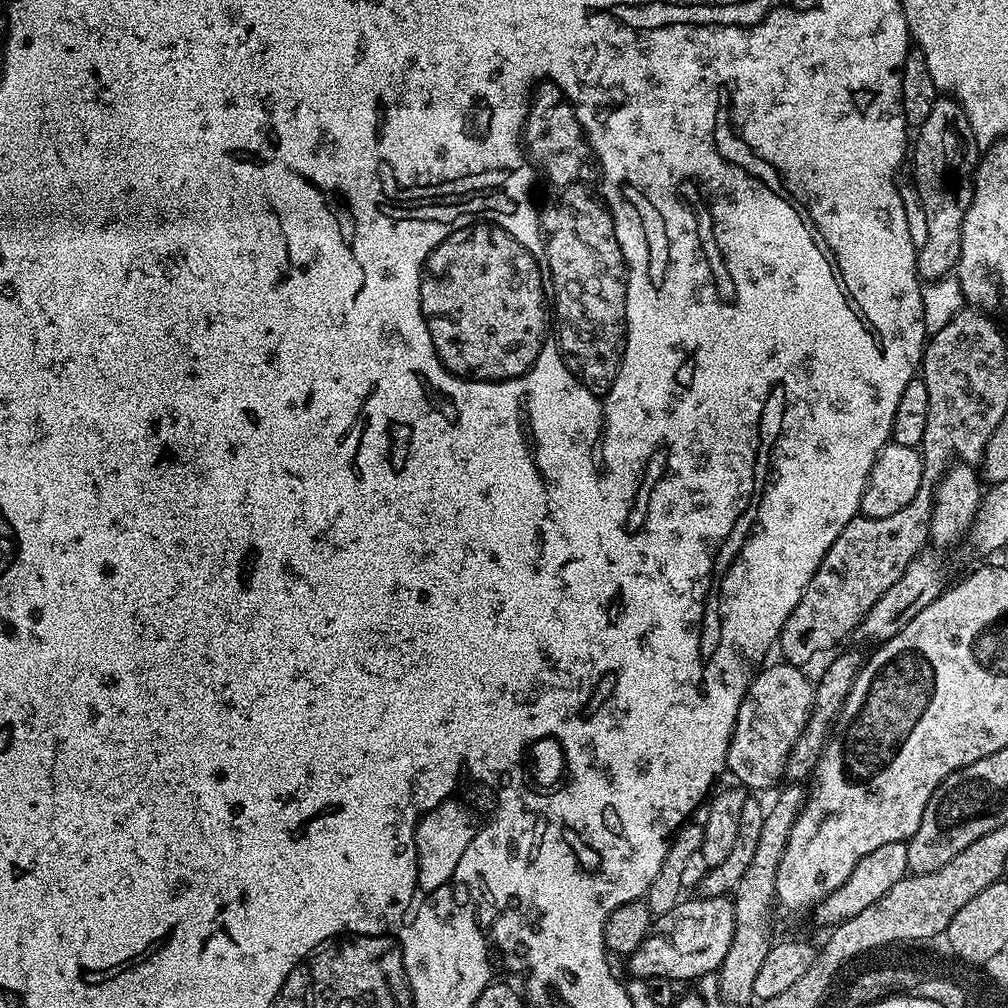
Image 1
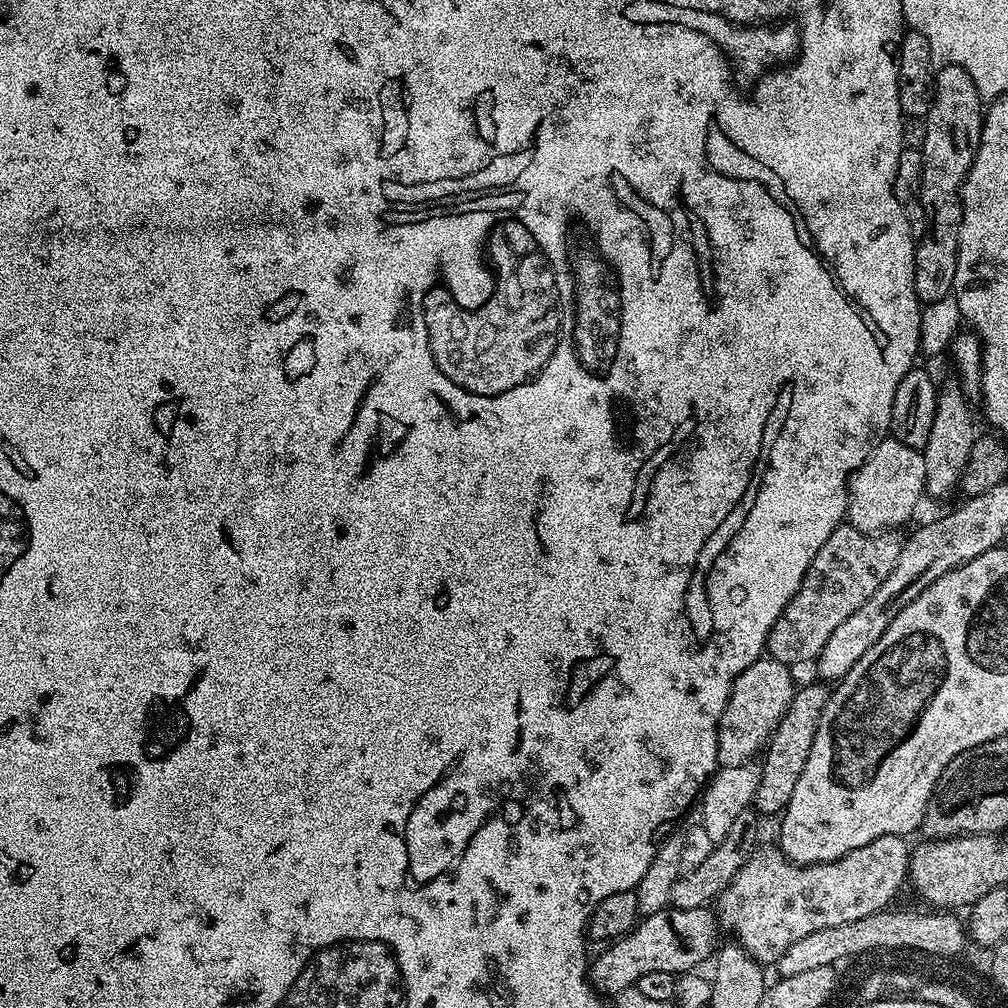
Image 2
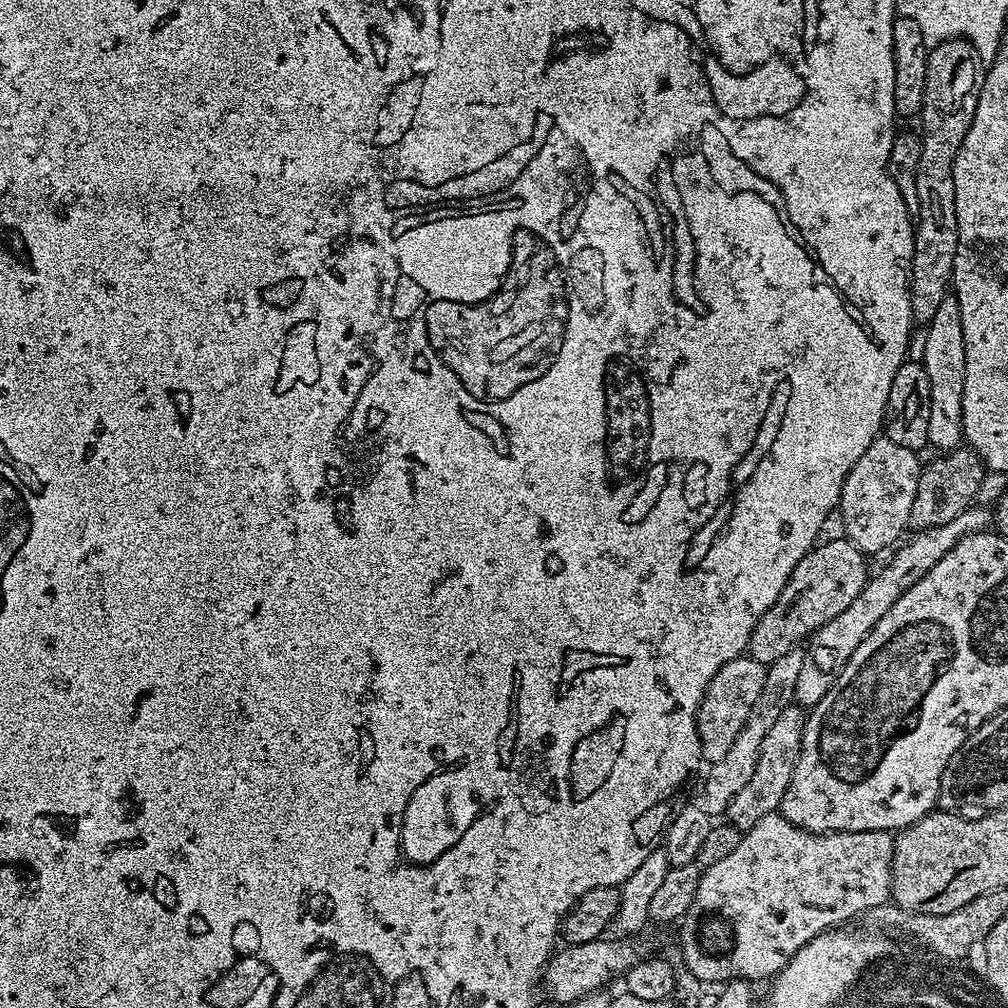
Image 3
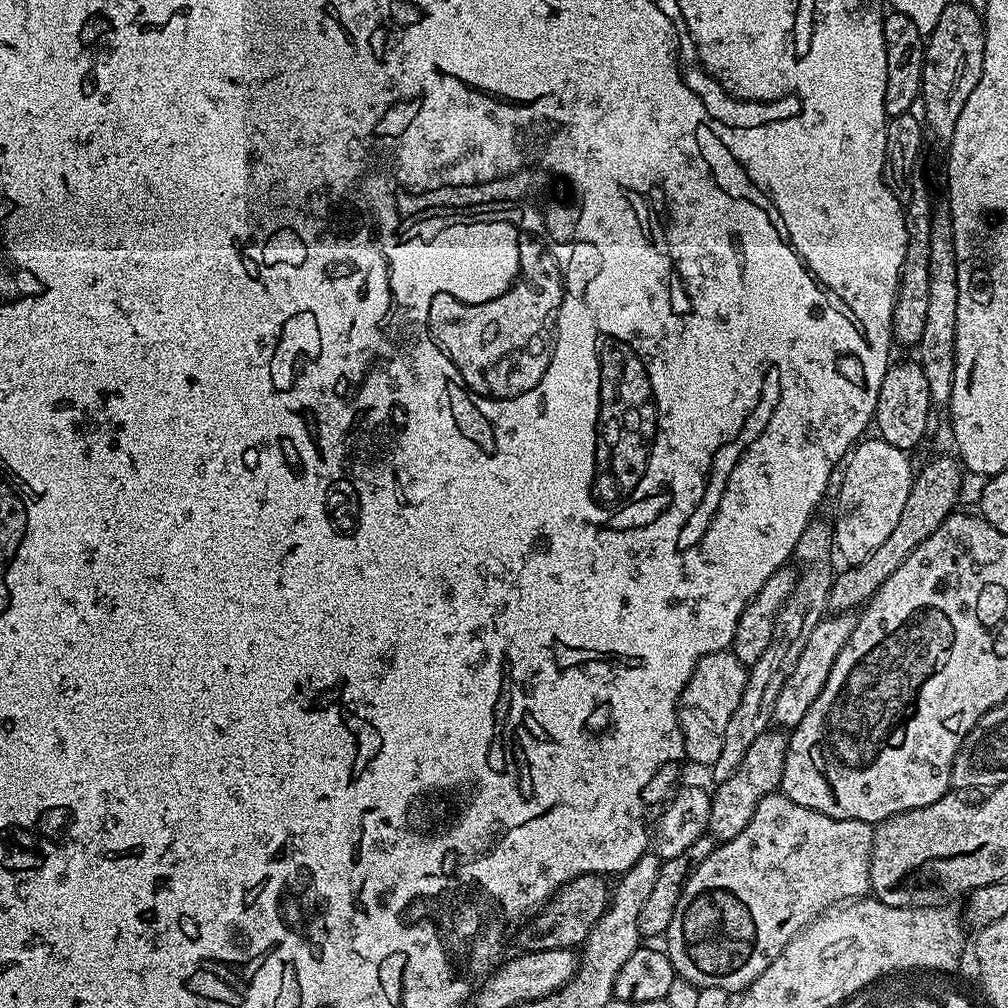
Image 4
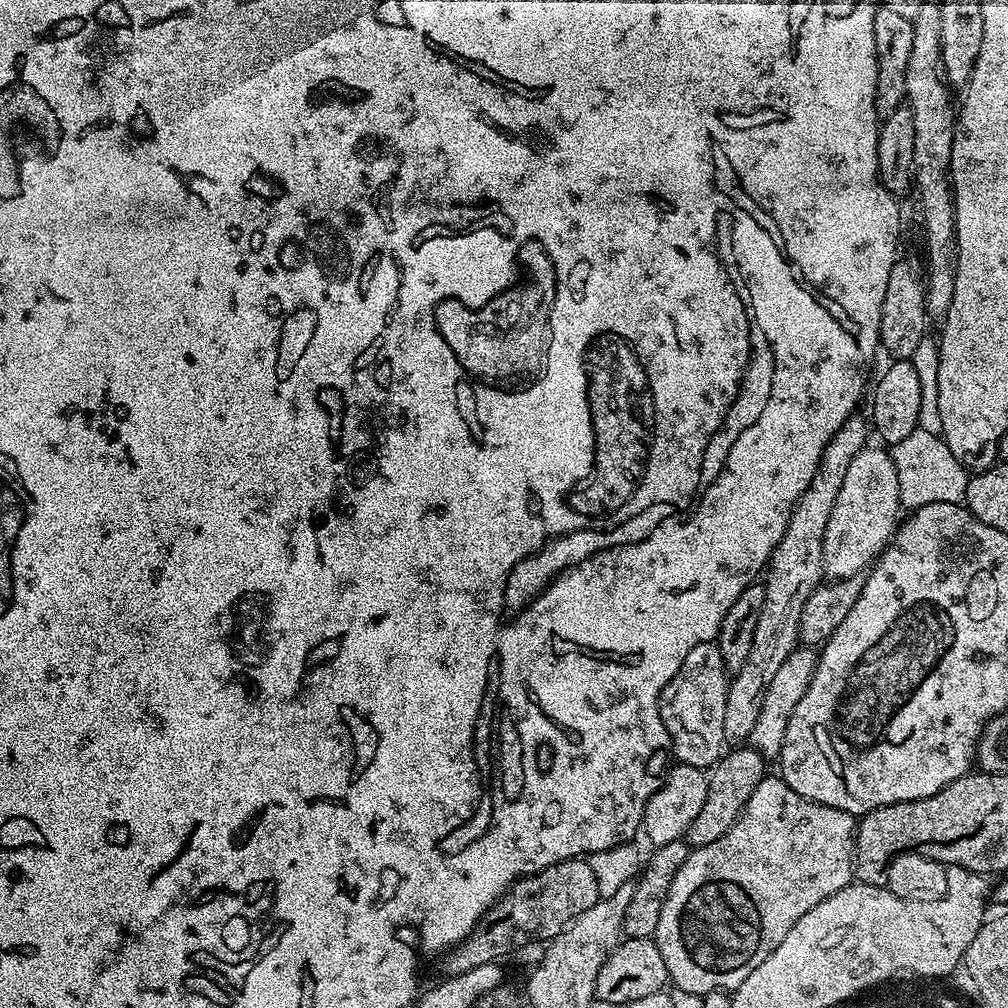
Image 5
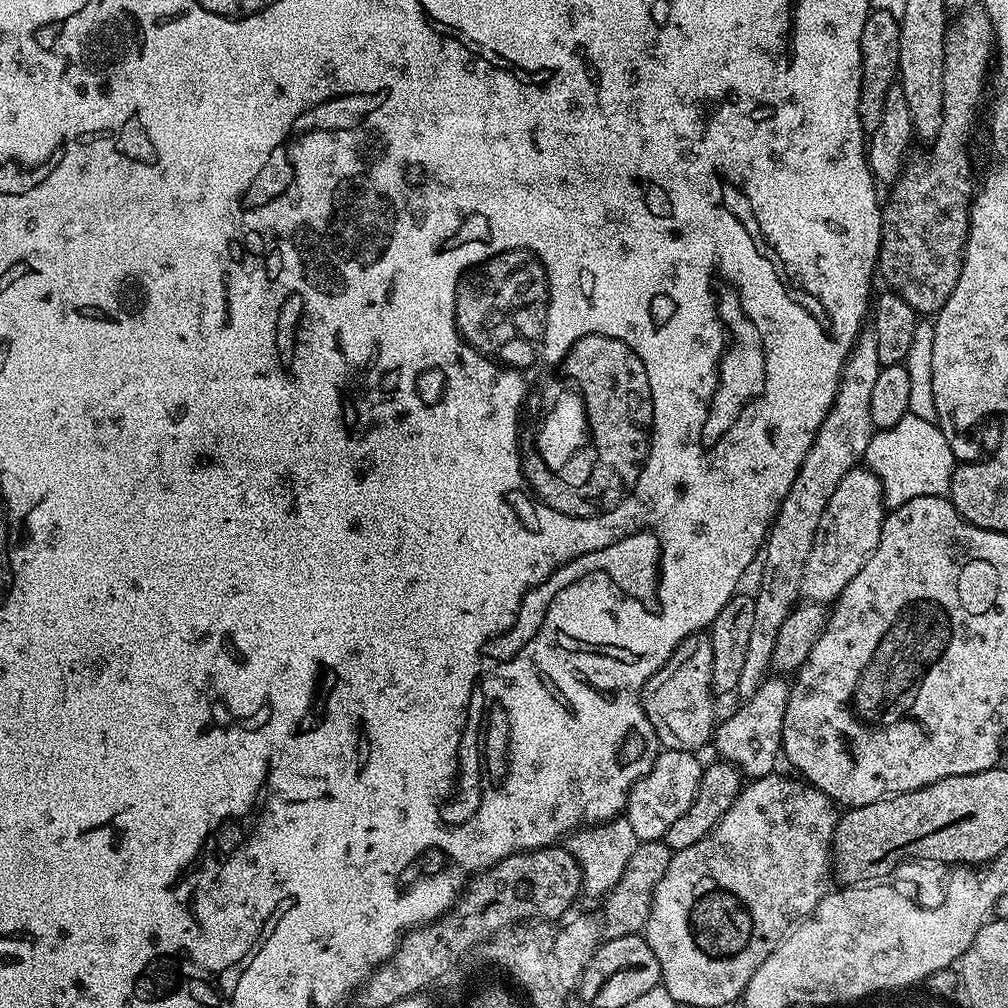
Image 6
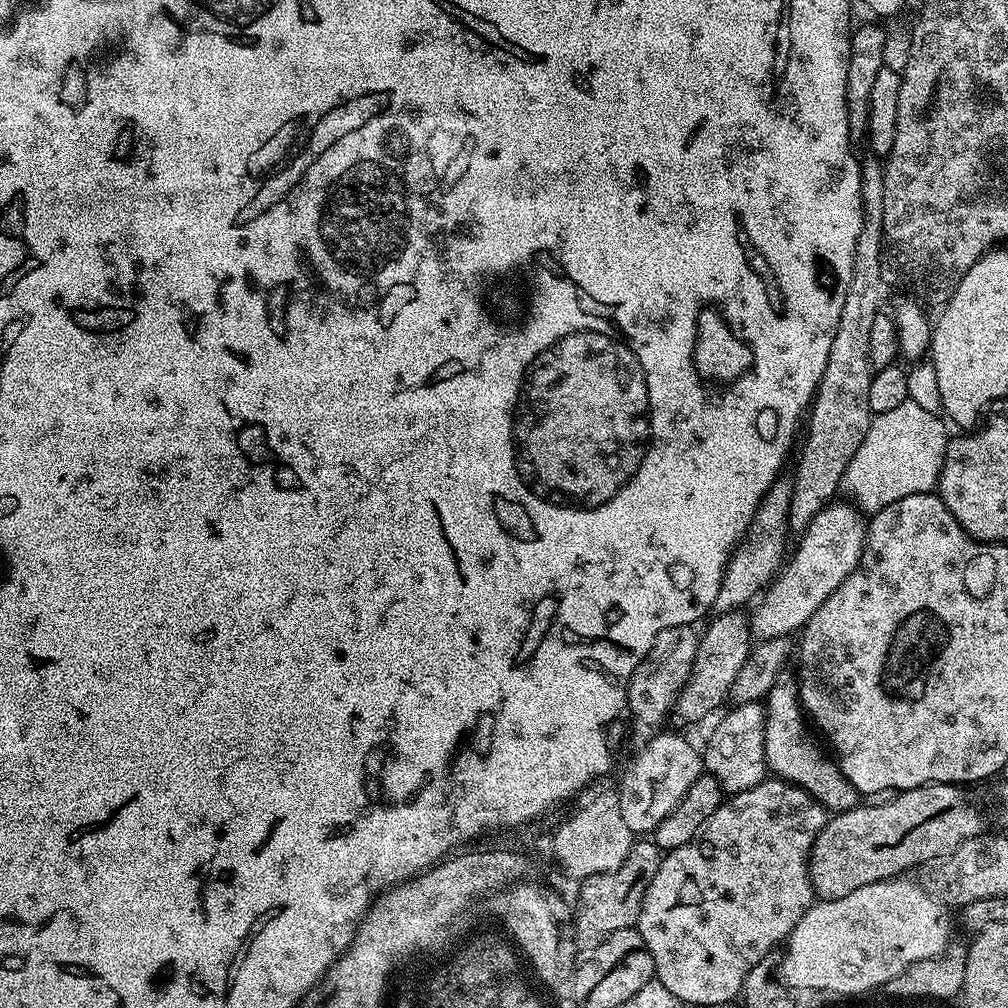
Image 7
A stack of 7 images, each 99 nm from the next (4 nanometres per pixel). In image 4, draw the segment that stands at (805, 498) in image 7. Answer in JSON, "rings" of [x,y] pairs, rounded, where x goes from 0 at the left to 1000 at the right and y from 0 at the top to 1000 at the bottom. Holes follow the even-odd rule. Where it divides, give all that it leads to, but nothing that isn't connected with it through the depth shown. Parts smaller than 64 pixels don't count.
{"rings":[[[808,514],[796,526],[796,534],[792,534],[792,542],[788,549],[789,555],[795,556],[798,560],[806,560],[799,567],[793,568],[788,585],[784,593],[774,608],[770,611],[770,620],[764,641],[760,641],[760,646],[756,648],[756,653],[748,657],[742,663],[742,676],[740,685],[736,688],[736,696],[732,704],[724,711],[724,717],[720,720],[720,733],[716,736],[716,748],[712,748],[712,756],[704,759],[707,775],[713,776],[724,772],[724,768],[730,766],[730,761],[740,752],[740,744],[744,741],[744,736],[752,732],[752,728],[762,725],[767,717],[766,701],[768,696],[772,696],[772,685],[784,673],[792,653],[796,650],[796,645],[800,642],[800,637],[804,629],[808,629],[808,621],[816,615],[822,606],[821,590],[825,580],[826,564],[821,564],[821,551],[827,548],[827,528],[821,520],[814,514]]]}

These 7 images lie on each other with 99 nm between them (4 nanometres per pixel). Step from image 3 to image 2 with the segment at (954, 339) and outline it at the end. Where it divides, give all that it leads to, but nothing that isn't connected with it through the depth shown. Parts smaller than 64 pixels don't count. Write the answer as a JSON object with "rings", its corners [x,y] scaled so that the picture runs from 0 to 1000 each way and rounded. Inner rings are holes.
{"rings":[[[943,375],[932,382],[927,407],[927,423],[923,423],[923,435],[915,445],[919,458],[919,478],[917,487],[923,493],[933,496],[944,487],[949,487],[962,454],[962,446],[966,446],[966,438],[970,436],[968,417],[960,407],[957,386],[951,376]]]}

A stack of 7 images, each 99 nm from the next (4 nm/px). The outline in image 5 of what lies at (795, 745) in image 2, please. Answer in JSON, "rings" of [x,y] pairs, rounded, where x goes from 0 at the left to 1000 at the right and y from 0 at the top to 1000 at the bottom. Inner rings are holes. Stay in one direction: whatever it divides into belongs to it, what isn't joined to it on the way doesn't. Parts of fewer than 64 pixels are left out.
{"rings":[[[730,740],[727,742],[730,742],[727,746],[725,744],[719,745],[705,763],[702,770],[700,797],[696,800],[696,805],[692,807],[692,812],[688,812],[688,815],[685,815],[685,819],[679,824],[678,832],[684,842],[704,839],[704,835],[712,835],[712,831],[716,831],[716,827],[720,827],[720,823],[724,823],[724,819],[728,819],[728,815],[734,811],[734,806],[740,800],[744,788],[748,788],[748,780],[752,780],[752,776],[758,774],[760,769],[758,749],[745,740]]]}

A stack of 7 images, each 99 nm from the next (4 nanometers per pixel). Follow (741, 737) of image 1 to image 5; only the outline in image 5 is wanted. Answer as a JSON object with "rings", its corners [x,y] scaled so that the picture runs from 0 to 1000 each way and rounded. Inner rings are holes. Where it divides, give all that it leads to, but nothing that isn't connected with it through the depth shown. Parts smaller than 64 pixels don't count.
{"rings":[[[713,638],[693,639],[681,649],[681,657],[655,689],[655,711],[665,728],[667,750],[681,760],[705,763],[720,742],[716,715],[720,713],[720,688],[724,668],[716,657]]]}

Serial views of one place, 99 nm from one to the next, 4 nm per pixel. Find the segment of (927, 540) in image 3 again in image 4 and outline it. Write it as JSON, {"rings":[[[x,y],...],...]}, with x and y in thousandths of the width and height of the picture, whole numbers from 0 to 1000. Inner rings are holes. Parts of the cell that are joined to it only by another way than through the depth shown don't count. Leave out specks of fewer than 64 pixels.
{"rings":[[[834,607],[818,610],[817,614],[812,617],[812,621],[808,621],[808,629],[804,629],[784,673],[780,673],[776,685],[772,685],[772,696],[768,696],[766,701],[766,713],[775,723],[788,723],[792,716],[796,716],[796,712],[800,712],[804,700],[808,700],[808,692],[815,688],[815,681],[819,681],[823,665],[827,665],[827,653],[831,653],[843,629],[847,629],[848,620],[849,611],[845,607]]]}

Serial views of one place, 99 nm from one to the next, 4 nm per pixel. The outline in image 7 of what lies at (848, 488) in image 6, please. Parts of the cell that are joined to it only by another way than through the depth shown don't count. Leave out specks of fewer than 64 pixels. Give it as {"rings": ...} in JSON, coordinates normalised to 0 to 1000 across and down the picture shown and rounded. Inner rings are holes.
{"rings":[[[818,499],[813,509],[803,518],[793,533],[790,549],[788,544],[769,574],[757,584],[754,600],[745,604],[746,629],[751,636],[793,628],[808,605],[812,605],[812,601],[815,601],[815,597],[819,597],[819,593],[823,593],[823,589],[827,589],[827,585],[831,585],[851,562],[857,551],[858,509],[848,499],[829,499]]]}

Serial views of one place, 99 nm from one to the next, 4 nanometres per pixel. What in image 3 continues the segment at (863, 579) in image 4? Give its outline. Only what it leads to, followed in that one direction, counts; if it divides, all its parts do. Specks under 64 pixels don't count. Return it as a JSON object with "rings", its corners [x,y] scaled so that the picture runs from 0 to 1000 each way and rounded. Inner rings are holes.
{"rings":[[[953,442],[930,453],[922,460],[920,457],[913,465],[911,486],[907,490],[907,502],[903,502],[901,515],[902,521],[909,526],[935,522],[942,518],[942,514],[950,514],[950,510],[968,500],[970,482],[974,482],[976,477],[976,457],[966,445]]]}

